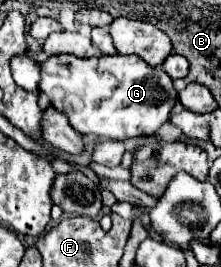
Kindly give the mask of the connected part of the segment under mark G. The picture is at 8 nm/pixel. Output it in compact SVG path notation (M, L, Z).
M50 56L42 62L40 90L48 94L52 106L64 112L70 126L80 134L94 134L110 140L126 140L136 136L154 134L170 116L178 102L172 78L162 68L148 66L138 56L100 56L100 58L76 58L76 56Z

